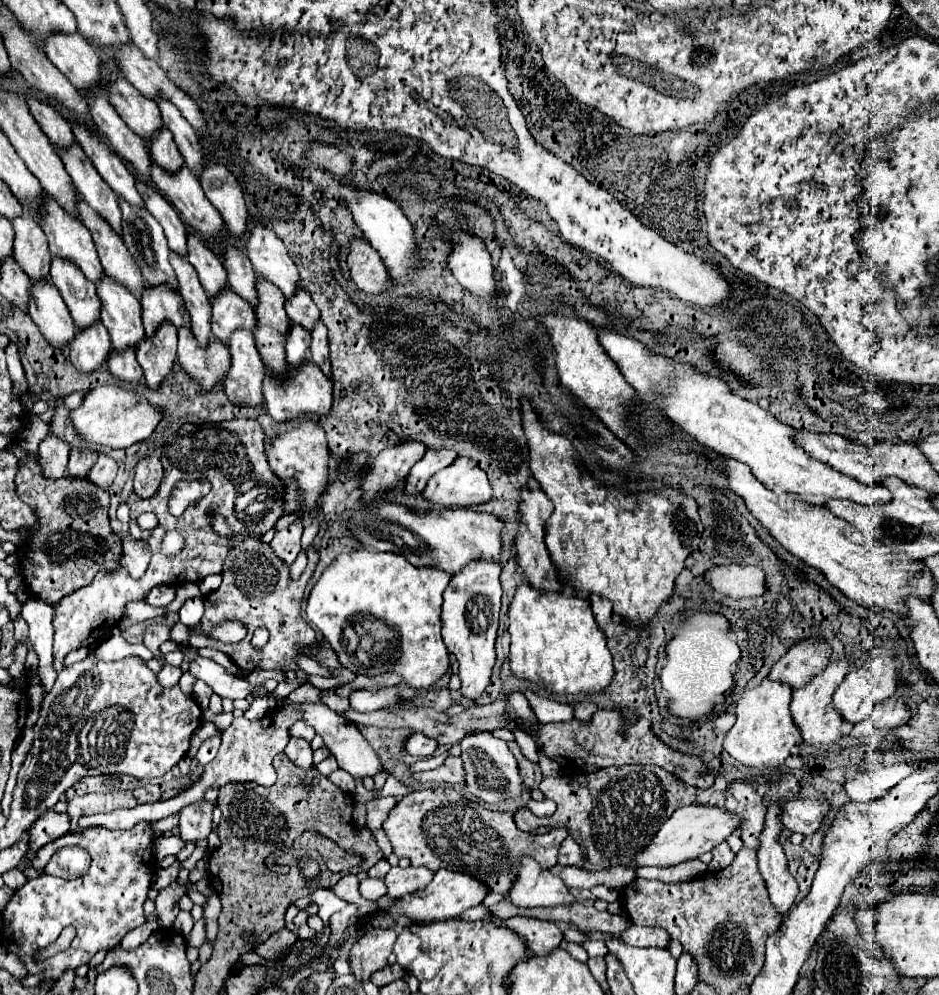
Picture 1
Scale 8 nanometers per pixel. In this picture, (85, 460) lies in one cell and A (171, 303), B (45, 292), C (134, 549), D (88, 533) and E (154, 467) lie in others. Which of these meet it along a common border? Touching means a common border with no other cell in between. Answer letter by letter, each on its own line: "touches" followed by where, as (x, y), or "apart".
A: apart
B: apart
C: apart
D: touches (77, 476)
E: apart

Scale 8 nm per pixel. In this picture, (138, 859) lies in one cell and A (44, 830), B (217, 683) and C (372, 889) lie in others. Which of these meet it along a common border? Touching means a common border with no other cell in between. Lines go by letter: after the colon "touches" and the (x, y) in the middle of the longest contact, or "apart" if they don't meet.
A: touches (51, 841)
B: apart
C: apart

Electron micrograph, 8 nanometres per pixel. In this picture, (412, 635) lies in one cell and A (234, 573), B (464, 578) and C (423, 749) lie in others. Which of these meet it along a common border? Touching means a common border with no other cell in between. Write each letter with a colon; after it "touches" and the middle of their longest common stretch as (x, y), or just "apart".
A: touches (312, 626)
B: touches (440, 621)
C: apart

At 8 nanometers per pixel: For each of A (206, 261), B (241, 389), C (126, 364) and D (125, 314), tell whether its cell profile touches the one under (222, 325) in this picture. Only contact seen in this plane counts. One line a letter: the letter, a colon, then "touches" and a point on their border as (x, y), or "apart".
A: touches (219, 293)
B: touches (238, 328)
C: apart
D: apart

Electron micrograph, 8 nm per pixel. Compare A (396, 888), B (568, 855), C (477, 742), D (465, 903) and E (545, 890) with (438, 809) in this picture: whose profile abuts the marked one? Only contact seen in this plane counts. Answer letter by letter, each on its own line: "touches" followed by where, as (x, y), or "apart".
A: touches (423, 866)
B: touches (559, 847)
C: touches (478, 799)
D: touches (466, 875)
E: touches (519, 865)

